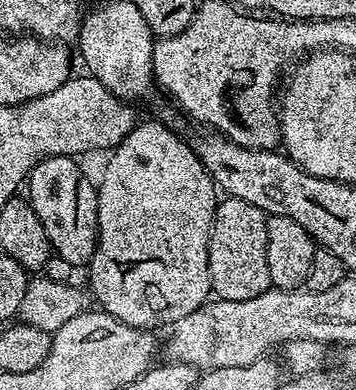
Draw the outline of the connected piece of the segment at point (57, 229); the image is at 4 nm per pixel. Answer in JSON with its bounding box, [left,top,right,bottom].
[28,157,98,267]

